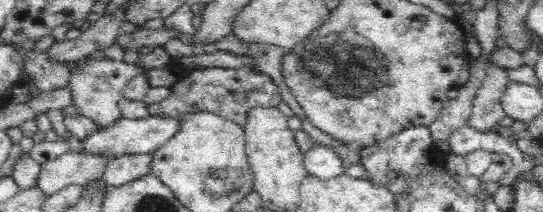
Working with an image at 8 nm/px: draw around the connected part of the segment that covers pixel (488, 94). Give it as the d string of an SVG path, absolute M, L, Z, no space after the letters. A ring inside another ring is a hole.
M489 65L489 72L473 100L472 114L467 121L469 127L479 132L496 132L497 124L506 117L502 100L510 83L507 68Z

